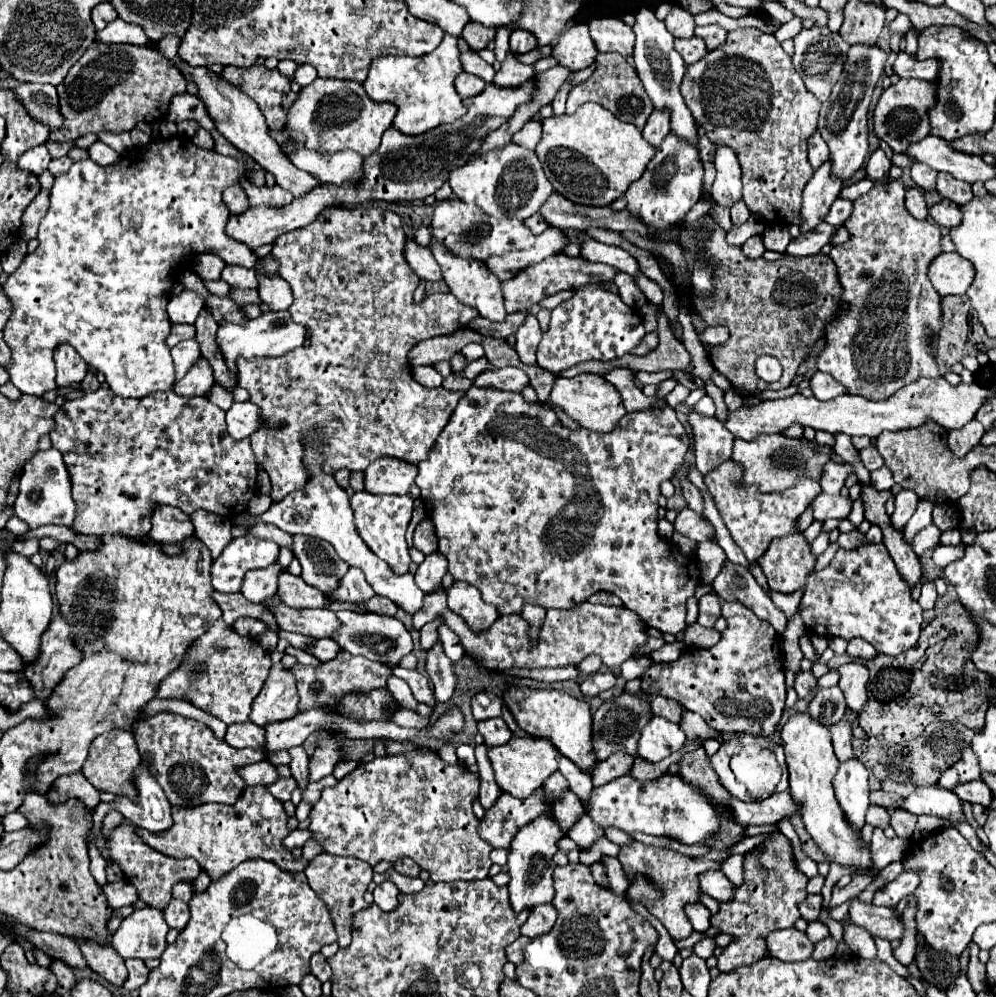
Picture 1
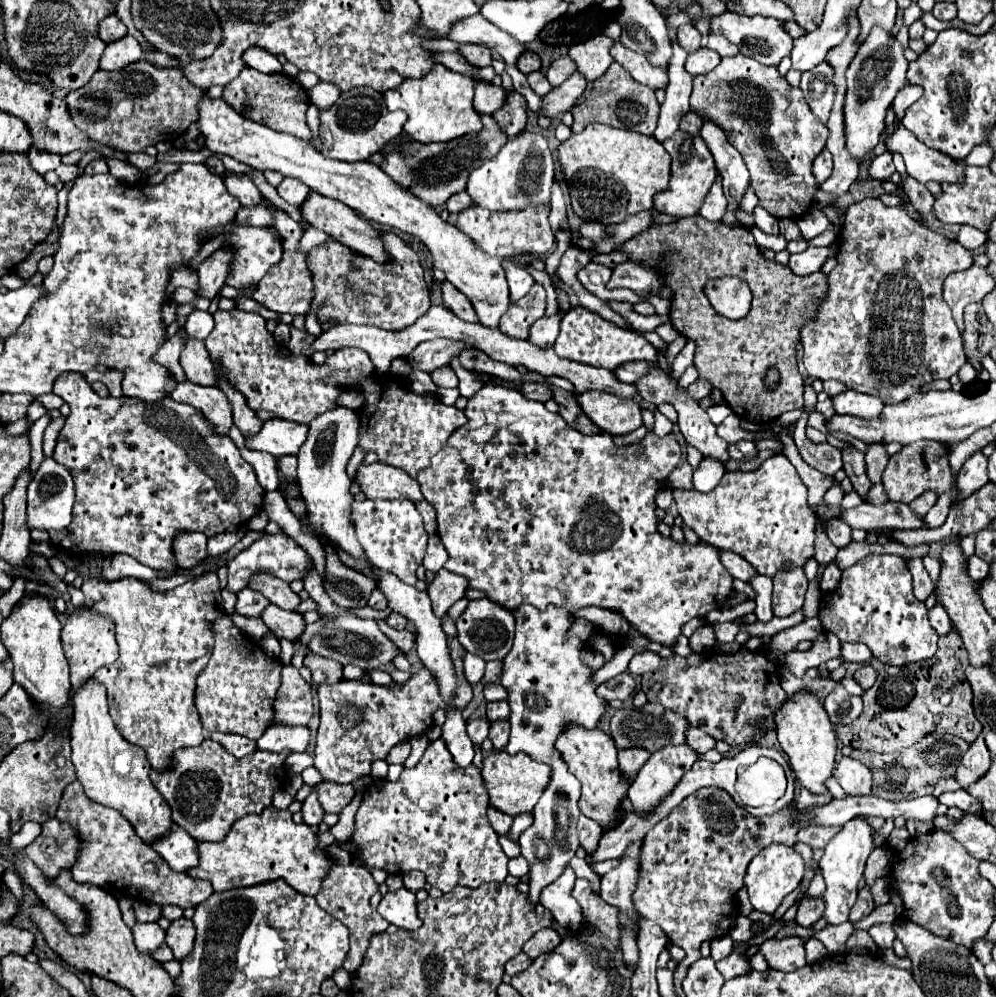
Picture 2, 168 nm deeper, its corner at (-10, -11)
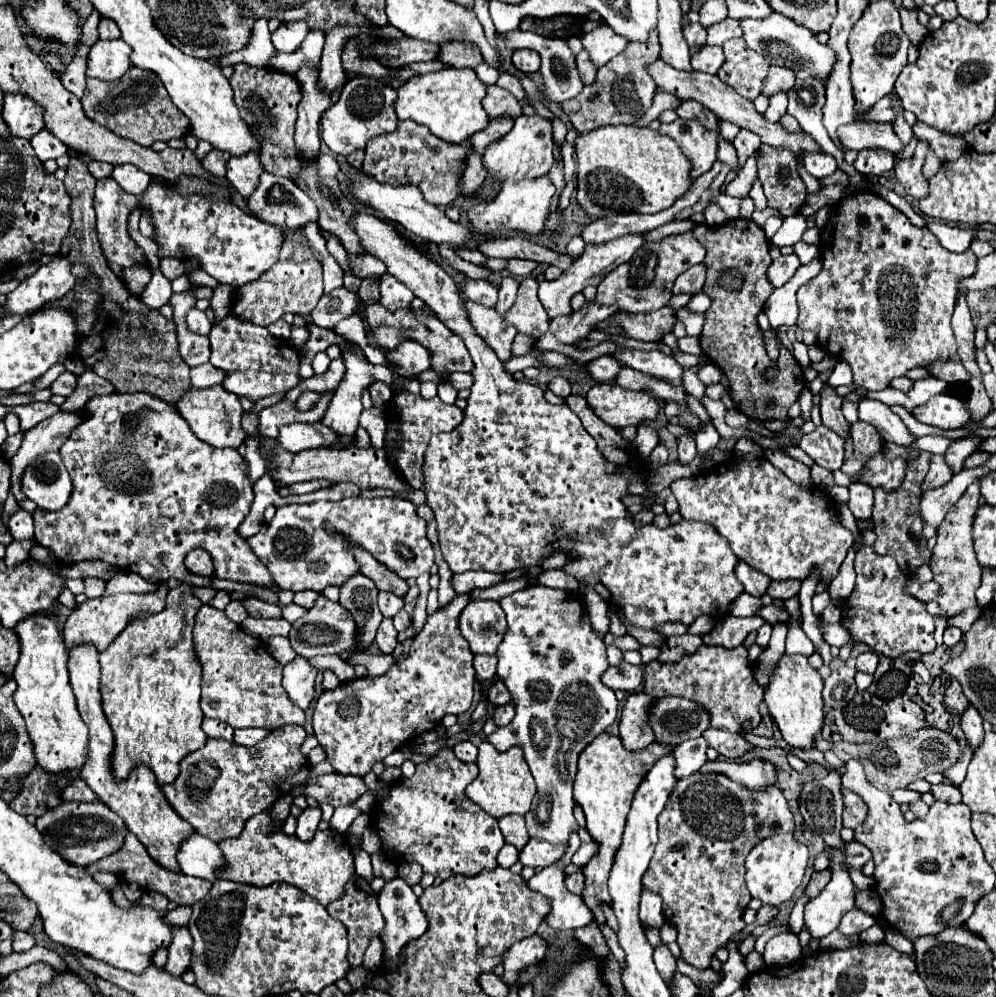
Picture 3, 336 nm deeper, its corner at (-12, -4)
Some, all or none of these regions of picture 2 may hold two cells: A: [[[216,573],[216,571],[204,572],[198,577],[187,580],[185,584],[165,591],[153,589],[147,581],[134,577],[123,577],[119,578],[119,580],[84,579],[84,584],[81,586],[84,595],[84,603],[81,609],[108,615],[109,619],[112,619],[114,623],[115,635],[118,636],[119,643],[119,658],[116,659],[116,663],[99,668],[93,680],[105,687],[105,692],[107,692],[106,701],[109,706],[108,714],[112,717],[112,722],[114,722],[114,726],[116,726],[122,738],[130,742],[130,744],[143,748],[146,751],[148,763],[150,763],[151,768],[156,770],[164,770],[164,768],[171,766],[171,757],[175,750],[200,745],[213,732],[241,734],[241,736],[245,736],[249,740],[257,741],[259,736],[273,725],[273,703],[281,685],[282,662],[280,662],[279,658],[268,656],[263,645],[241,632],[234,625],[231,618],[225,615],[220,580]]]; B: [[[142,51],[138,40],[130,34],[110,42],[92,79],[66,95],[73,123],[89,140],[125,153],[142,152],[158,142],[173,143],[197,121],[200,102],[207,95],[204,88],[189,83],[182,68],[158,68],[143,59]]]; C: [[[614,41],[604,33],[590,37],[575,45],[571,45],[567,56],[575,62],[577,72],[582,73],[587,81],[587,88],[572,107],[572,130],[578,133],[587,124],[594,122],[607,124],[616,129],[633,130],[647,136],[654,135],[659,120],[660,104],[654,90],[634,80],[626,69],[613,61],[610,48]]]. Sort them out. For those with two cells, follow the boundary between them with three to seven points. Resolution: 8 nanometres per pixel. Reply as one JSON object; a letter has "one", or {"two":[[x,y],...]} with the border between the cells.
{"A":{"two":[[224,615],[213,624],[211,653],[195,678],[194,706],[208,734]]},"B":{"two":[[142,59],[128,63],[119,69],[99,69]]},"C":{"two":[[613,61],[602,75],[587,82]]}}

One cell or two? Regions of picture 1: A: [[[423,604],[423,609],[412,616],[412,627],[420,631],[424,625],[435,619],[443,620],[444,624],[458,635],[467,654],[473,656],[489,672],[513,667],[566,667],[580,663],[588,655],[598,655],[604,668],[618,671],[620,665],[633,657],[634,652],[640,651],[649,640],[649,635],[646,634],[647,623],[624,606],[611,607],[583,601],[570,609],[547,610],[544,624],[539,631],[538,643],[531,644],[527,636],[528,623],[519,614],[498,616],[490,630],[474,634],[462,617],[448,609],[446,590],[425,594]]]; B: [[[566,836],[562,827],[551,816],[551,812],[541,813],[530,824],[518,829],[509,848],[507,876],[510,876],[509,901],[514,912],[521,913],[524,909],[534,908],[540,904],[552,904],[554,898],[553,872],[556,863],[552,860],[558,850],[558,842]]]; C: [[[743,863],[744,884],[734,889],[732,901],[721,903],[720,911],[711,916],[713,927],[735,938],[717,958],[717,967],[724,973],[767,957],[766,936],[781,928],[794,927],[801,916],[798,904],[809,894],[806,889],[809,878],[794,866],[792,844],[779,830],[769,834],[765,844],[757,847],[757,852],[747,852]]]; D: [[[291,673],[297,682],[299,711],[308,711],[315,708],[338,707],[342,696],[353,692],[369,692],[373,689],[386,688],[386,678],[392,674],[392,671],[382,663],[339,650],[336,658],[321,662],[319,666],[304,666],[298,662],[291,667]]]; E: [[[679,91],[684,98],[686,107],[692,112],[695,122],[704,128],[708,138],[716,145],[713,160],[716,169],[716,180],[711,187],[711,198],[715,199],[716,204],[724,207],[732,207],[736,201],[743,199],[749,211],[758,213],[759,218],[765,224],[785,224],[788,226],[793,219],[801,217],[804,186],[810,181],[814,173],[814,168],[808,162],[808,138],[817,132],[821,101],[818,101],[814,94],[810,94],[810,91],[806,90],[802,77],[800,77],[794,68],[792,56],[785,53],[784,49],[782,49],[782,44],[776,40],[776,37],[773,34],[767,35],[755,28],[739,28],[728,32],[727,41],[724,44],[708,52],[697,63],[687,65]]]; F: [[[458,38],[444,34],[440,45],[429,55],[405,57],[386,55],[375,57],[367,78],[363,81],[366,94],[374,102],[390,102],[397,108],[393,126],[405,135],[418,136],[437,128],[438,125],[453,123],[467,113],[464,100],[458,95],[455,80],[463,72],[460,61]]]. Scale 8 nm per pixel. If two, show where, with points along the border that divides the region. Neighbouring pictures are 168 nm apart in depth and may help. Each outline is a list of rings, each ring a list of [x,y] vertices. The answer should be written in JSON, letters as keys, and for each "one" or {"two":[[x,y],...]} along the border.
{"A":"one","B":"one","C":"one","D":"one","E":{"two":[[715,143],[722,142],[735,153],[740,165],[743,198]]},"F":"one"}

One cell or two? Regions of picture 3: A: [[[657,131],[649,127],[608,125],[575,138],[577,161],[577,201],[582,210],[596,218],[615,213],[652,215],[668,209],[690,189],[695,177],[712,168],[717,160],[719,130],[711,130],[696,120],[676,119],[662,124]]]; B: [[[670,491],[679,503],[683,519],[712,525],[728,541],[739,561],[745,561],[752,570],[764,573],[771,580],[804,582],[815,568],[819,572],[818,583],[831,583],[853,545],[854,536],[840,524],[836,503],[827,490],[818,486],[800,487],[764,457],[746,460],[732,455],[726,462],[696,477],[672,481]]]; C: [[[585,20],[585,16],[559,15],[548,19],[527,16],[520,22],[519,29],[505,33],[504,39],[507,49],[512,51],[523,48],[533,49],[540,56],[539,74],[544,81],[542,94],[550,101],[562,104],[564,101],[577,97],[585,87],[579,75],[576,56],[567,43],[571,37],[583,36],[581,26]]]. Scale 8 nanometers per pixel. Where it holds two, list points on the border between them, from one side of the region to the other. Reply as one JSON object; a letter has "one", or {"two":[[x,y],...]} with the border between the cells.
{"A":{"two":[[657,131],[669,136],[688,157],[692,163],[690,175],[693,178]]},"B":"one","C":{"two":[[518,29],[542,35],[566,40]]}}

